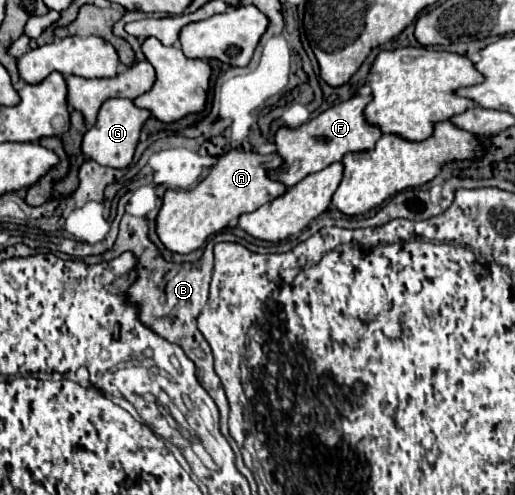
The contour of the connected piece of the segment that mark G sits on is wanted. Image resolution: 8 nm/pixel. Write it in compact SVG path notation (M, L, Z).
M130 99L104 101L104 105L100 107L96 125L92 129L88 129L84 135L84 141L82 141L84 155L100 165L106 165L106 167L114 167L114 169L128 167L132 163L134 149L138 145L140 129L148 117L150 117L150 113L146 109L138 109Z

